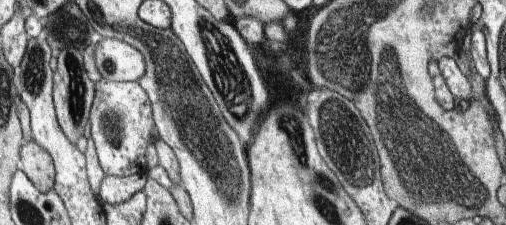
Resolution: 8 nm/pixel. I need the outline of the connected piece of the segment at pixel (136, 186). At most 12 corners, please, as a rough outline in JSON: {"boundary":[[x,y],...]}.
{"boundary":[[105,176],[100,198],[118,205],[145,190],[147,176]]}

